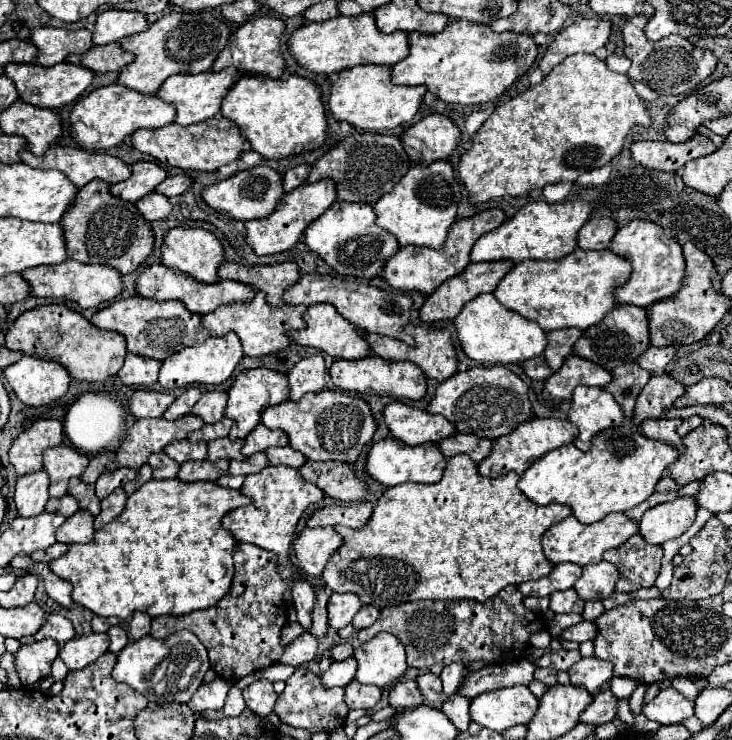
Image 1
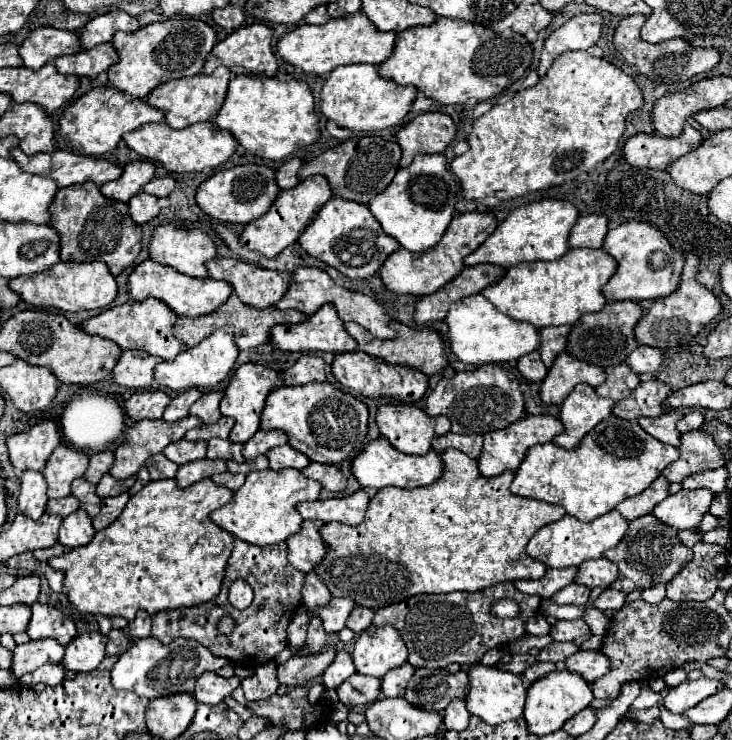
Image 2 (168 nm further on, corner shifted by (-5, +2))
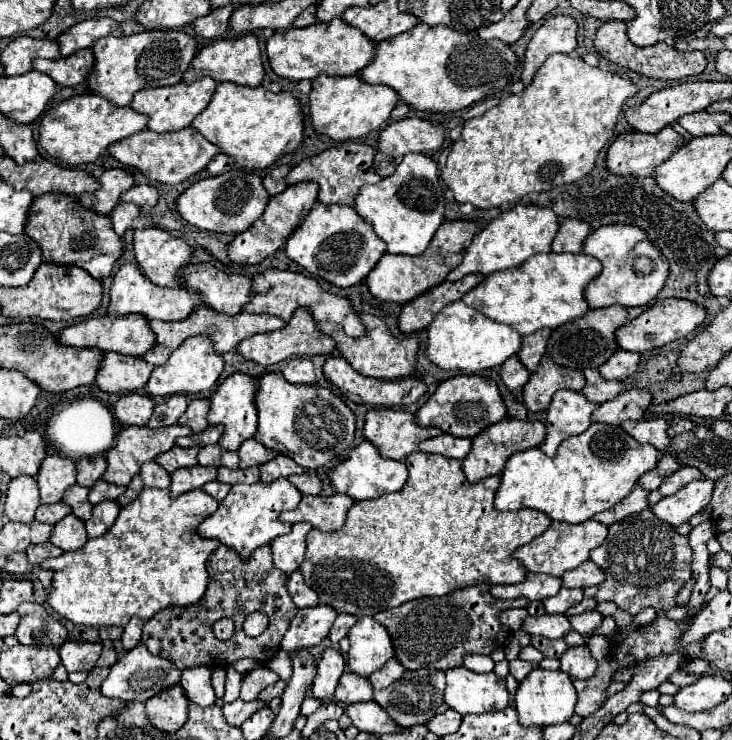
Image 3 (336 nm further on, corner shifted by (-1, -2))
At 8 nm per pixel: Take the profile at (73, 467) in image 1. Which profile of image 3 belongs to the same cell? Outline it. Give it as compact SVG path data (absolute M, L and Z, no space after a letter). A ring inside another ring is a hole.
M58 453L46 455L36 475L42 503L62 501L64 491L76 483L76 463Z

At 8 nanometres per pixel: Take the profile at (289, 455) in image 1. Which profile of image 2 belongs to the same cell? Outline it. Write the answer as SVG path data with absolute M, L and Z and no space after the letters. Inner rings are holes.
M290 445L274 447L268 453L268 461L270 461L270 469L274 469L274 471L282 471L282 469L290 469L290 467L302 471L310 463L310 459L304 453L290 449Z

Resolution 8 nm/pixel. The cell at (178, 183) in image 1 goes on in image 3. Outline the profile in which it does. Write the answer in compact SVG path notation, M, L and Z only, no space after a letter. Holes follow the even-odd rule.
M134 185L122 195L122 199L138 203L140 207L152 207L158 201L158 189L152 185Z

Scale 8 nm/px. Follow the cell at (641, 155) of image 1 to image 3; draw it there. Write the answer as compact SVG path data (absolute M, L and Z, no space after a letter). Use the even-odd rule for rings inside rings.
M666 127L658 135L648 135L640 131L624 133L618 135L610 145L606 165L616 175L648 177L654 175L656 167L682 145L682 135L678 135L672 127Z

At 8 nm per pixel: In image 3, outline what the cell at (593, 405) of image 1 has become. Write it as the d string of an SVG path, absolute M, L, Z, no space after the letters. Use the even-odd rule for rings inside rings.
M570 389L558 391L548 407L548 417L546 417L548 435L546 441L540 445L540 449L548 457L554 457L562 441L580 435L590 427L594 409L596 405L590 403L580 391L570 391Z

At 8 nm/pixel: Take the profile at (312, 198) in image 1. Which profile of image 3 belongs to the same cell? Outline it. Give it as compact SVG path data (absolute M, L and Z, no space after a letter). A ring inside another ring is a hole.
M314 181L290 185L286 191L270 197L270 203L264 209L264 215L250 229L238 233L234 241L228 245L228 257L236 263L254 265L274 255L278 249L286 245L286 239L294 233L294 229L298 229L298 225L304 221L304 217L310 213L316 201L318 201L318 185Z

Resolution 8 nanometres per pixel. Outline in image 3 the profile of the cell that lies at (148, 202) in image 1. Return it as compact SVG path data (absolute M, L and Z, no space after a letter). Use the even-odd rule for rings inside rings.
M118 203L116 209L110 213L112 215L112 227L118 235L124 235L126 229L132 227L132 221L140 215L140 207L134 203Z

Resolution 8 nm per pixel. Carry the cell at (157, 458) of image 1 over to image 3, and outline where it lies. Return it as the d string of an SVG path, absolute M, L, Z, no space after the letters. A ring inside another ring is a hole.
M148 461L142 465L140 477L146 487L156 487L156 489L166 489L170 487L170 473L162 469L156 461Z

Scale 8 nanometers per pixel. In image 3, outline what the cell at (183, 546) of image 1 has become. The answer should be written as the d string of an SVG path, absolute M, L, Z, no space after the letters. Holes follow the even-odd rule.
M144 487L136 501L120 509L108 533L88 539L78 551L42 561L44 569L54 571L50 607L76 625L124 627L134 615L146 621L166 607L198 601L208 585L206 561L220 543L200 537L196 527L216 509L218 501L204 489L172 499L168 489Z

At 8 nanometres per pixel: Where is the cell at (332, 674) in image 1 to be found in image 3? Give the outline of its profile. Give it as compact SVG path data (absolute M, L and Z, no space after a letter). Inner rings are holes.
M326 649L322 659L318 661L318 673L316 673L316 679L312 683L314 697L322 699L322 701L332 699L342 671L344 671L342 653L336 649Z

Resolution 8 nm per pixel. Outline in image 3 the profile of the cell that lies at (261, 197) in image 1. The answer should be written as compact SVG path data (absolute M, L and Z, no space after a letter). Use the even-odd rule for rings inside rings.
M232 169L228 173L200 179L192 187L188 187L178 199L176 209L180 217L184 217L190 225L196 225L214 233L242 233L256 219L262 217L270 195L262 185L262 177L244 169Z

